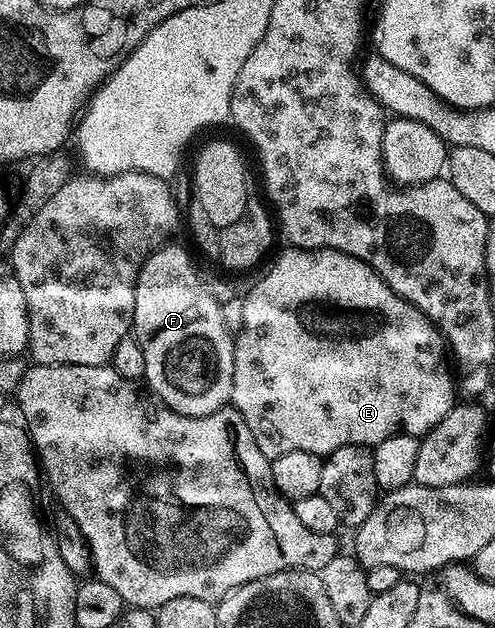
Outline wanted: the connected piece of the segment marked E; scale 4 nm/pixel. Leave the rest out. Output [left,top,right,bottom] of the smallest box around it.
[230,247,456,458]

